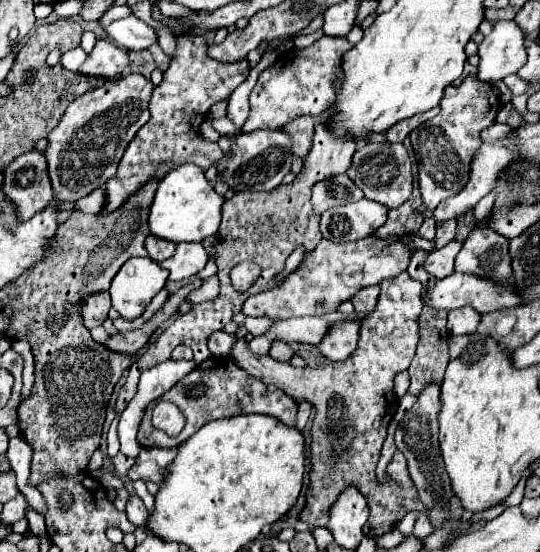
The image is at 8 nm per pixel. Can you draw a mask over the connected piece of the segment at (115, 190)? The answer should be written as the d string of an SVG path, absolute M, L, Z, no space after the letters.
M181 35L181 37L177 37L177 55L171 59L169 69L163 73L163 81L155 87L155 91L151 95L151 119L149 119L147 127L143 127L143 131L139 131L139 135L135 135L135 139L129 143L127 155L123 155L123 159L119 161L119 171L103 187L107 203L105 203L103 211L101 211L101 215L119 209L121 203L129 195L135 195L149 179L157 179L159 181L173 167L179 167L183 163L195 163L195 165L199 165L201 169L207 171L215 161L219 161L223 151L219 149L219 145L215 145L215 143L211 143L211 141L201 137L199 125L207 117L209 109L217 101L227 99L231 95L231 91L235 91L235 87L241 85L247 79L247 75L249 75L249 63L247 61L219 63L219 61L207 57L207 43L205 43L203 37L199 37L199 35Z

